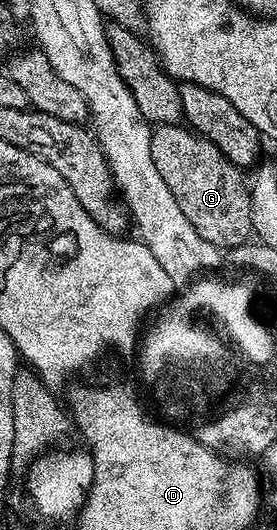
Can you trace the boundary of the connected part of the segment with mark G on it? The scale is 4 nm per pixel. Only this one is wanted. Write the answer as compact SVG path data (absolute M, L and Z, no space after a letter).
M163 123L155 126L150 136L156 173L160 173L168 189L172 189L176 205L180 205L184 217L188 217L192 229L196 229L204 241L212 241L212 245L219 249L233 249L247 242L254 226L248 183L240 168L228 161L228 157L224 157L212 141L190 130L189 126Z

